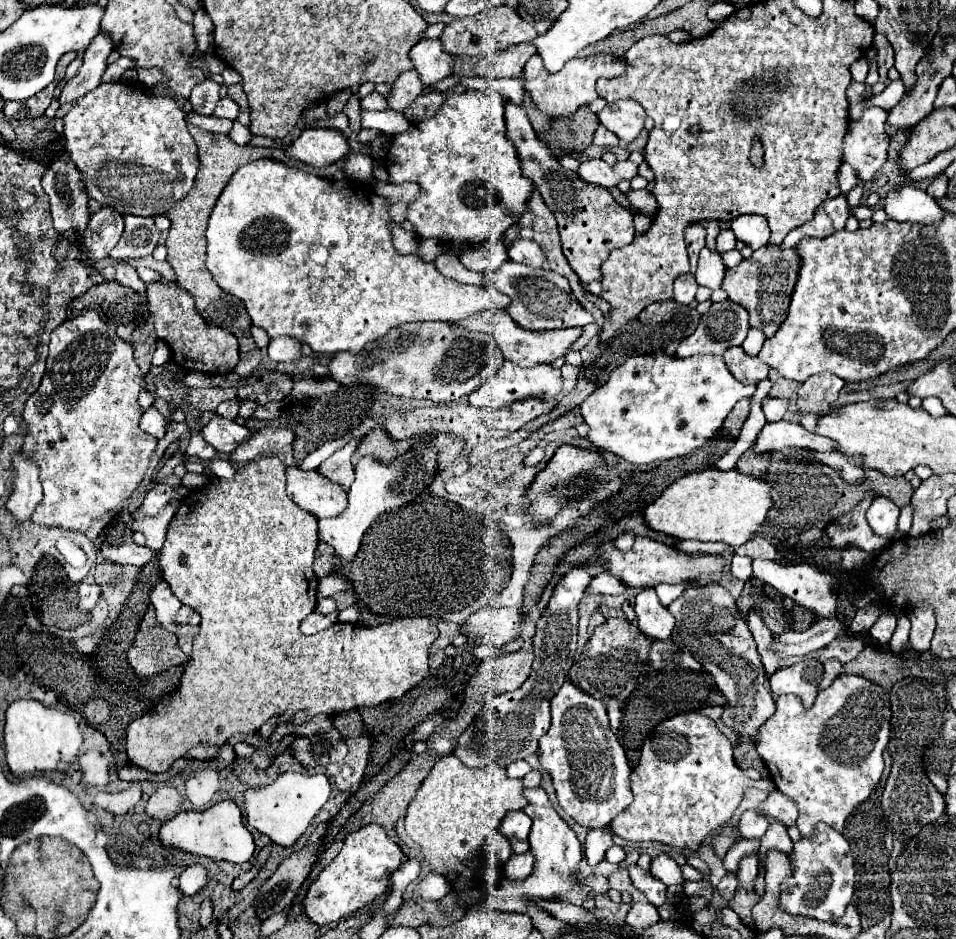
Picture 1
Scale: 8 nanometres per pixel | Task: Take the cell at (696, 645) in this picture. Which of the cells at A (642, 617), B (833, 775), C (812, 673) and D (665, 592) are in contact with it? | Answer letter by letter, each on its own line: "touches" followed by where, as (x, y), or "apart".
A: touches (674, 622)
B: touches (767, 720)
C: touches (769, 687)
D: touches (676, 598)

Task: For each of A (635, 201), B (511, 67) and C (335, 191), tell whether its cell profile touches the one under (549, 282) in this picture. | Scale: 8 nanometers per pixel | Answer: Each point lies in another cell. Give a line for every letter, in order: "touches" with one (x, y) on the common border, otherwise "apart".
A: apart
B: apart
C: touches (500, 292)

